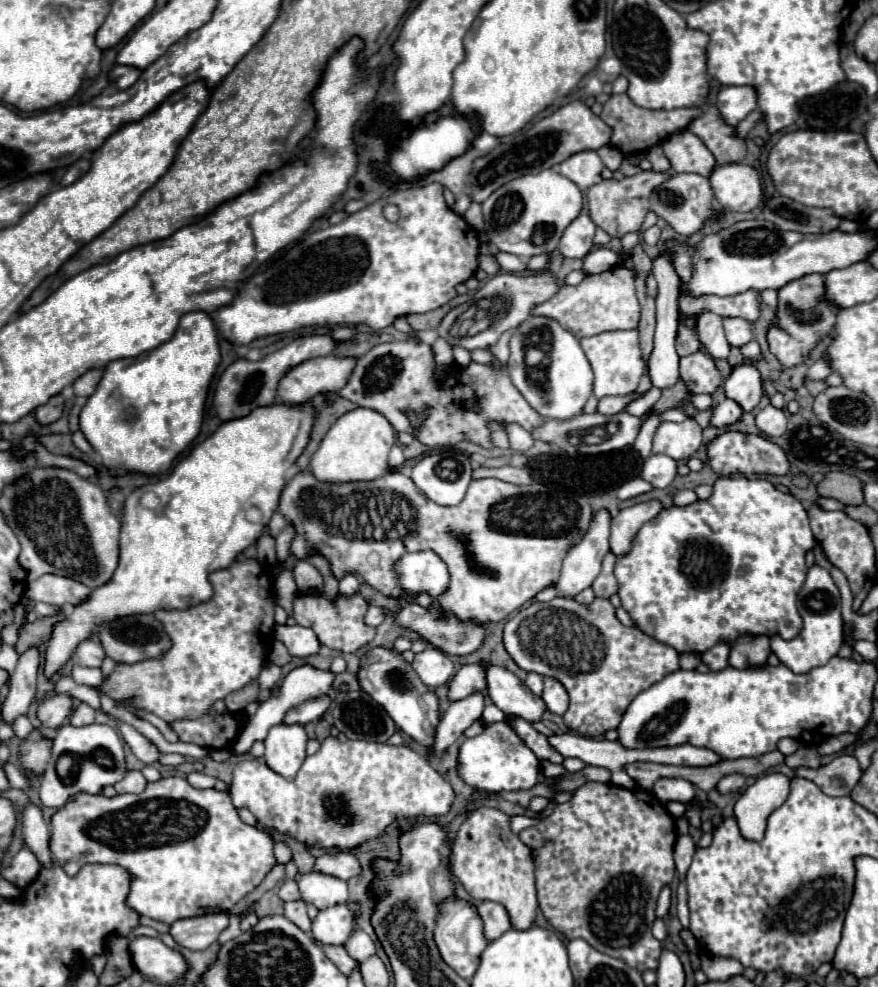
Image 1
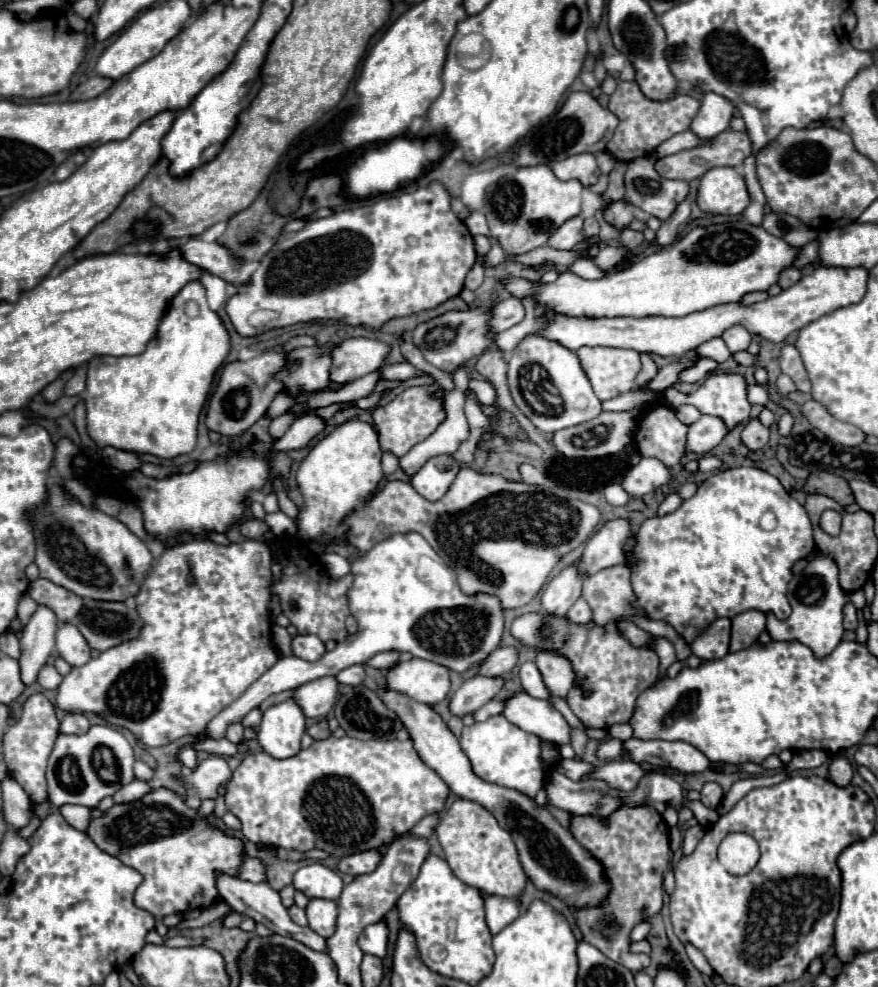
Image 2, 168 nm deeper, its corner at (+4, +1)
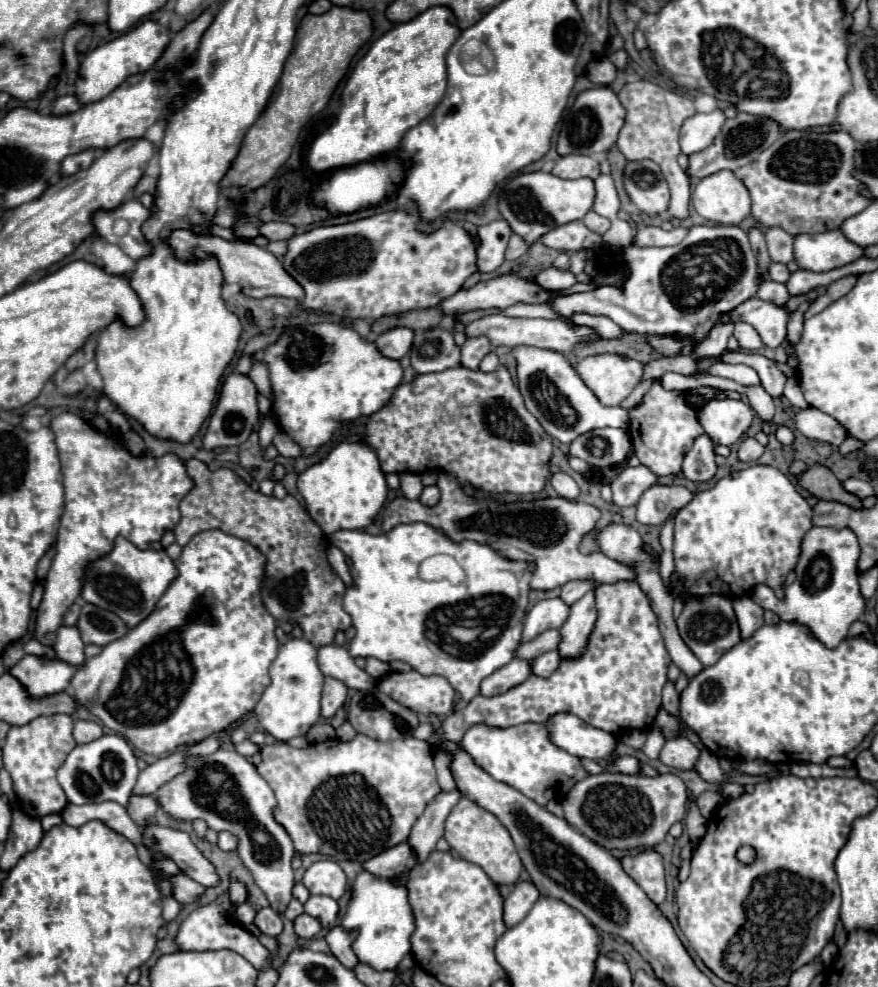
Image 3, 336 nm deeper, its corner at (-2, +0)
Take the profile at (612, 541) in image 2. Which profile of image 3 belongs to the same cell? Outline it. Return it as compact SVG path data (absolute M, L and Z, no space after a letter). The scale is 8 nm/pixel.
M583 578L583 580L571 580L571 582L567 582L563 588L561 588L561 592L559 592L559 596L571 606L573 602L577 602L583 594L587 594L587 590L593 590L597 586L597 582L591 582L591 578Z

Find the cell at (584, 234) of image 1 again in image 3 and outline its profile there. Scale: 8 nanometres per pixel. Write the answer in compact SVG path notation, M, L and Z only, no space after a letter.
M581 220L557 226L549 234L545 234L541 244L561 250L561 252L577 252L577 250L587 250L587 248L599 248L601 246L601 236L595 234L593 230L587 230Z

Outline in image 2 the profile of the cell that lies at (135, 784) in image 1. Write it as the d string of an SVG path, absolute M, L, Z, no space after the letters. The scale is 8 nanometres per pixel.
M131 781L129 785L125 785L125 789L119 789L115 795L113 795L113 801L115 803L133 803L141 797L145 797L147 793L151 791L151 787L145 783L145 781Z

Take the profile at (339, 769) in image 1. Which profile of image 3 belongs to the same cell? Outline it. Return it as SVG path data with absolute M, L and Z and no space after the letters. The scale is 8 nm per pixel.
M357 734L353 740L327 740L311 744L305 750L293 748L289 744L269 744L261 748L261 762L257 772L269 782L277 796L275 820L293 838L295 850L299 854L319 852L325 844L325 856L335 860L355 860L365 862L387 848L393 848L409 838L413 824L419 820L427 802L439 794L437 774L433 766L433 748L429 742L417 738L401 738L395 742L379 742Z

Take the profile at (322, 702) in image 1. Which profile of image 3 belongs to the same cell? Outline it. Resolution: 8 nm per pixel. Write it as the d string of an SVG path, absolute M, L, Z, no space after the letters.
M325 678L323 696L321 696L321 716L323 718L333 718L335 712L341 706L345 706L347 692L349 692L349 688L343 686L343 682L339 682L337 678Z

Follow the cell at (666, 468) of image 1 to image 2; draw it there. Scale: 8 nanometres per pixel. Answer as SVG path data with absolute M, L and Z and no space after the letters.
M645 457L625 473L621 485L631 497L643 497L659 489L661 485L669 483L669 479L671 479L669 469L661 461Z

